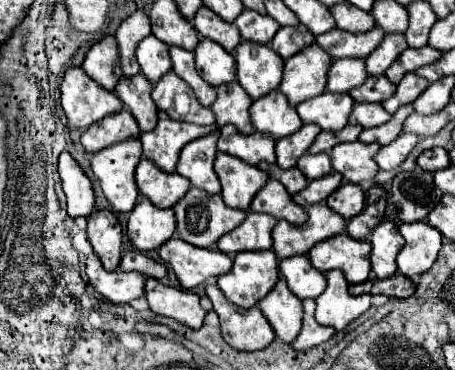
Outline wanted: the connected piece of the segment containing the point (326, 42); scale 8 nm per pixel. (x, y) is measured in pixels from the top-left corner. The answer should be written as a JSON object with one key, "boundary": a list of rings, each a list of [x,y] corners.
{"boundary":[[[338,28],[316,38],[318,46],[326,50],[334,60],[338,58],[366,58],[384,38],[384,30],[368,30],[366,34],[346,34]]]}

